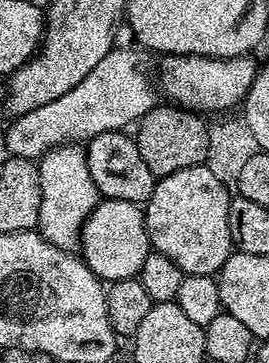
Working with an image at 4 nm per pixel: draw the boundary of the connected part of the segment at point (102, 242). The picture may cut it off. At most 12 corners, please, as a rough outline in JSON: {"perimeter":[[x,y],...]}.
{"perimeter":[[99,200],[80,257],[109,283],[137,277],[152,251],[133,201]]}

